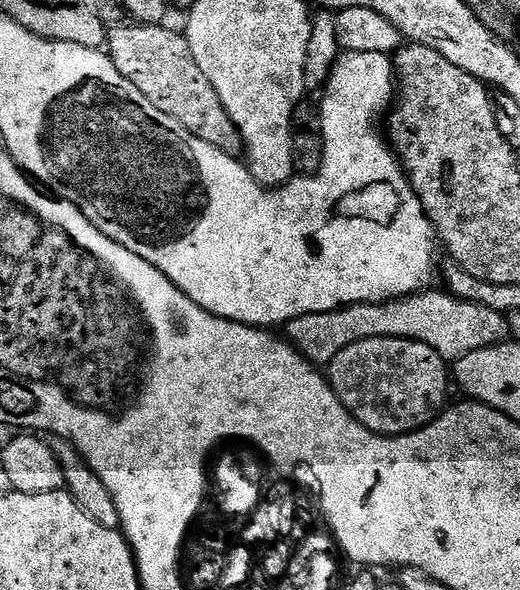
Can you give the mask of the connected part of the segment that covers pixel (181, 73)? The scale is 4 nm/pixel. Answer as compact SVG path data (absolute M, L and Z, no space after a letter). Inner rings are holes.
M163 23L158 24L118 24L109 27L106 32L106 51L108 57L114 62L118 74L130 82L130 86L138 86L143 96L162 110L162 114L170 114L174 122L186 126L194 138L202 138L202 142L210 142L218 150L229 154L236 154L241 151L242 141L240 131L234 126L230 114L222 106L222 98L218 98L218 90L202 74L198 62L194 62L194 54L190 54L187 35L183 31L175 32L172 28L164 28Z

